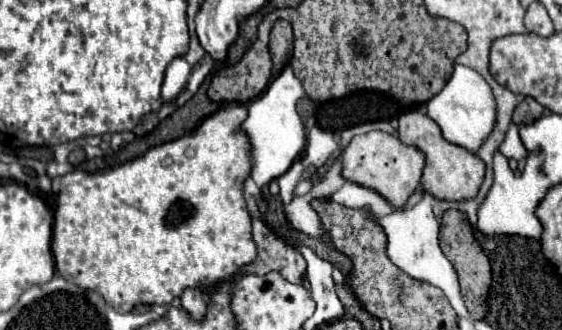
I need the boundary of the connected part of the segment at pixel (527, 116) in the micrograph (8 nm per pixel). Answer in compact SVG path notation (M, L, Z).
M525 98L513 112L513 124L517 124L517 126L531 124L537 118L541 118L543 112L545 112L545 108L539 102L535 102L533 98Z

